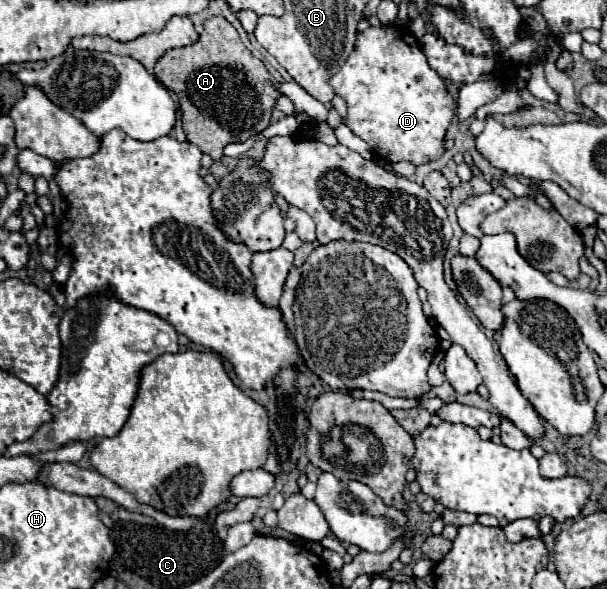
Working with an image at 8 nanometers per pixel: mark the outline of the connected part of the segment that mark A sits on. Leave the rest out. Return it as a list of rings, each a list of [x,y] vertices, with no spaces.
[[[221,16],[203,24],[199,40],[191,46],[167,50],[155,64],[155,76],[177,94],[181,120],[187,140],[203,154],[219,160],[223,146],[245,142],[249,136],[265,130],[279,92],[271,88],[271,74],[241,42],[237,30]]]

